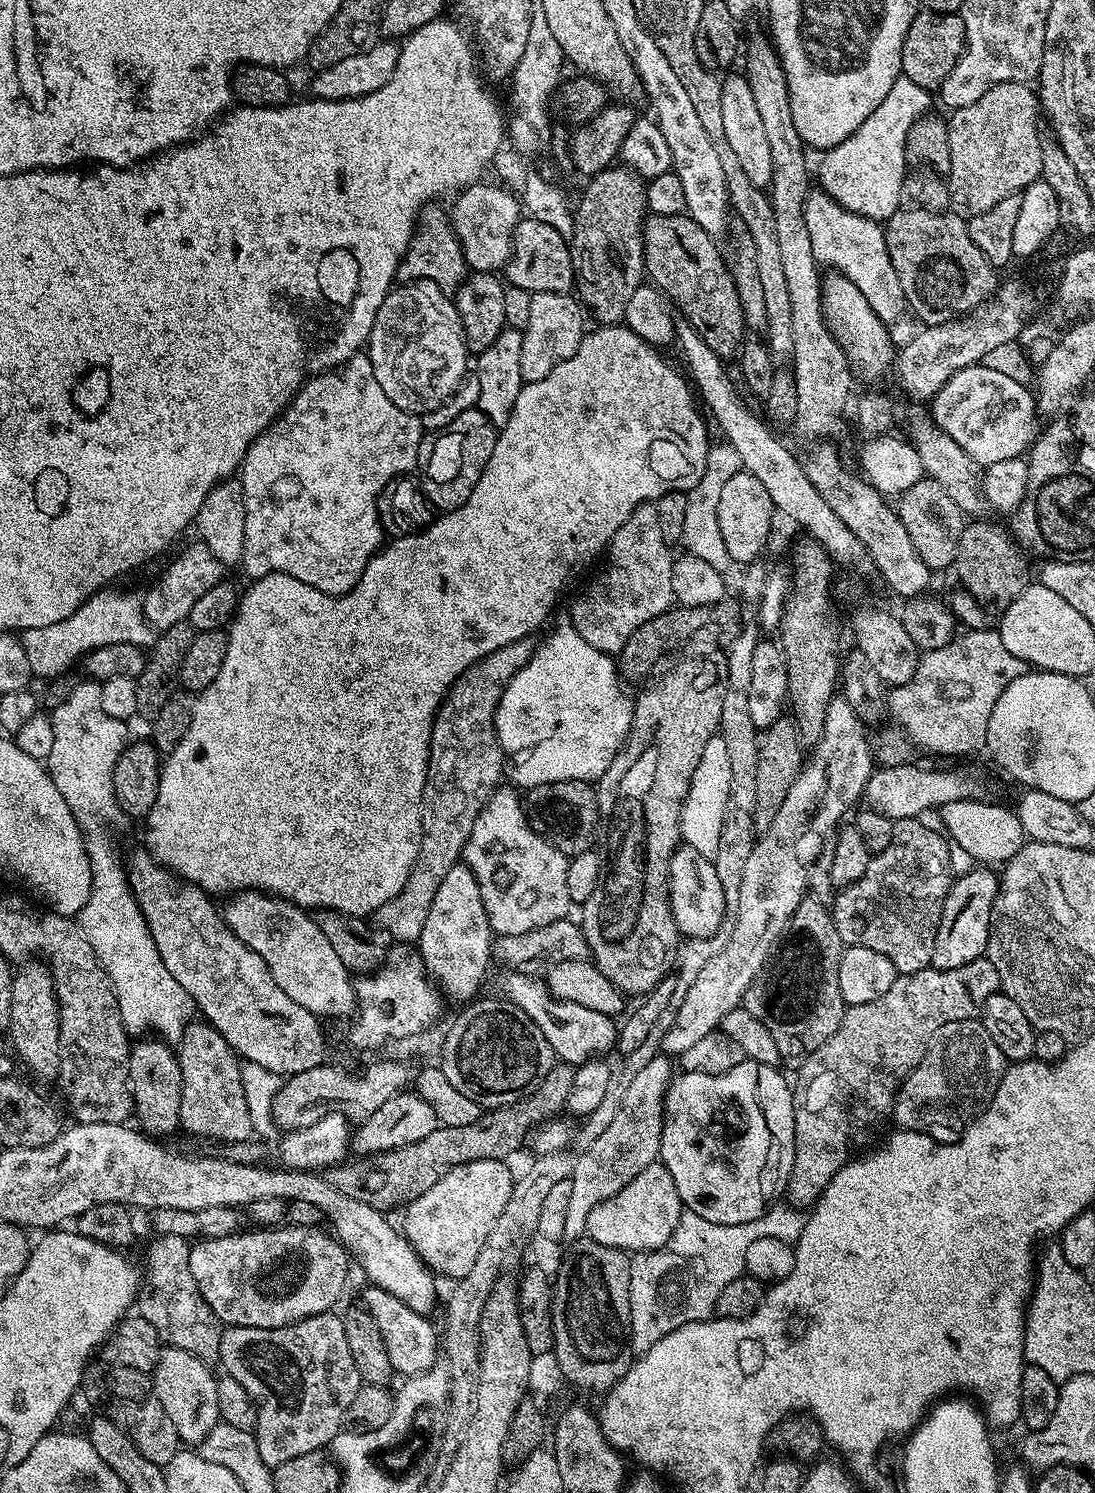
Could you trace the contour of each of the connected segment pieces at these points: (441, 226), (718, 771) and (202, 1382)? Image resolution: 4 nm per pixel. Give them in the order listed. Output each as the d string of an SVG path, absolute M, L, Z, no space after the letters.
M429 202L420 210L416 220L416 231L412 233L412 241L396 271L396 280L400 284L409 284L415 280L429 280L441 288L444 293L455 293L470 269L462 254L462 246L452 229L452 222L447 211L439 208L439 203Z
M717 734L710 738L710 742L706 742L706 750L702 750L698 770L694 770L694 778L682 806L680 834L687 847L698 850L698 854L703 856L715 854L718 838L722 834L726 798L730 798L730 757L723 736Z
M161 1347L156 1368L150 1373L151 1395L166 1410L174 1430L178 1430L181 1441L188 1446L198 1446L216 1424L221 1423L218 1410L217 1373L212 1373L205 1361L177 1348Z

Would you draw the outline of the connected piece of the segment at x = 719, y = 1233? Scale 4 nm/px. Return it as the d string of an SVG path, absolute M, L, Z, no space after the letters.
M780 1202L768 1209L762 1218L741 1224L706 1222L698 1214L684 1210L666 1250L638 1252L630 1266L630 1343L633 1353L642 1354L666 1334L695 1320L709 1319L715 1313L718 1294L734 1278L745 1275L746 1250L758 1238L782 1238L795 1245L804 1229L806 1216L801 1209Z

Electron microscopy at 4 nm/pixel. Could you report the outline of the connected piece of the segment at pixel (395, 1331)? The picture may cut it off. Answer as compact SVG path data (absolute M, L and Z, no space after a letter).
M375 1286L365 1289L362 1307L374 1318L382 1334L382 1342L386 1342L386 1354L390 1354L393 1373L400 1375L401 1372L401 1377L411 1378L437 1367L438 1357L442 1352L442 1340L438 1335L437 1325L435 1328L425 1313L410 1310L410 1306L394 1298L394 1294Z

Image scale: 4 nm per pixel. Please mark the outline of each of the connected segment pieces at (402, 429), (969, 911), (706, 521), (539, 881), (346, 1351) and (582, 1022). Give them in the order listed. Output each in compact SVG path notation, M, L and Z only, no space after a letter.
M367 355L351 356L339 368L321 372L319 376L305 379L304 383L300 385L300 391L292 397L291 404L273 420L272 425L257 440L252 441L248 452L244 455L244 462L238 469L238 483L243 492L246 506L242 569L244 568L248 578L259 578L266 574L281 572L282 574L290 574L290 578L298 578L298 582L306 582L306 586L314 586L314 590L324 592L328 596L341 596L350 591L360 581L360 575L366 570L370 558L380 551L382 541L386 536L384 529L380 527L380 519L378 518L378 506L376 505L378 498L391 480L411 473L416 468L421 439L420 416L399 409L386 398L385 391L375 381L371 362Z
M973 870L953 879L952 889L944 899L944 913L938 922L938 934L934 938L931 967L957 968L985 955L992 903L999 889L999 875L992 870Z
M726 442L713 443L706 454L706 470L702 470L702 478L686 494L686 519L682 525L682 538L679 543L683 551L694 558L702 558L714 566L714 570L723 572L732 559L730 550L726 550L726 542L722 538L722 530L718 526L718 502L722 498L722 489L734 474L742 471L742 457L734 446Z
M507 787L497 788L478 814L462 857L478 882L478 890L482 890L488 925L496 936L538 930L538 926L565 919L570 909L566 894L569 857L533 830L521 797L519 800Z
M332 1310L314 1314L284 1328L228 1326L220 1333L219 1367L224 1367L223 1371L232 1376L234 1382L239 1382L246 1394L250 1394L256 1407L254 1435L258 1442L258 1454L271 1469L298 1458L298 1454L327 1449L344 1428L346 1409L362 1386L358 1366L354 1366L350 1345L346 1342L343 1319L336 1314Z
M512 970L501 982L503 999L521 1008L529 1018L546 1034L546 1042L550 1042L553 1057L557 1061L573 1066L585 1064L588 1060L603 1057L604 1052L615 1049L618 1044L618 1024L615 1019L598 1010L590 1010L590 1006L578 1006L574 1002L555 1000L550 994L547 983L543 979L535 980L520 970Z

